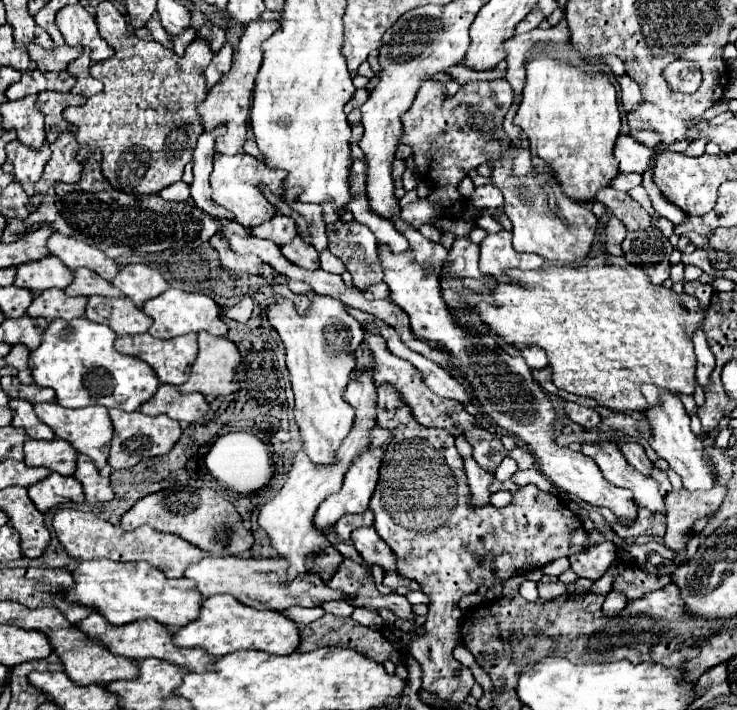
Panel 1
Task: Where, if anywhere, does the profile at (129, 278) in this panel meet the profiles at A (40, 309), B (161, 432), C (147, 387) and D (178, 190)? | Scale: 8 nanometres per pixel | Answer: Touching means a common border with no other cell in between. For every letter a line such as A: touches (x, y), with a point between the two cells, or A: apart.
A: apart
B: apart
C: apart
D: apart

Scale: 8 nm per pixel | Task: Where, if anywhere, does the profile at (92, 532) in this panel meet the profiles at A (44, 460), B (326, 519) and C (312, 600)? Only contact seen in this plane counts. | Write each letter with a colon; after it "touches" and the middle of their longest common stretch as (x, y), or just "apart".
A: apart
B: apart
C: touches (195, 562)

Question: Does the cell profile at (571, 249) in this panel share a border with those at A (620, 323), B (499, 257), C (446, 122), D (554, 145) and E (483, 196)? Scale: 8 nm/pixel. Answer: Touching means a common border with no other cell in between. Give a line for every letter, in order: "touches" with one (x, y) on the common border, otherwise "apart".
A: touches (571, 265)
B: touches (524, 252)
C: touches (502, 151)
D: touches (565, 194)
E: touches (501, 193)

